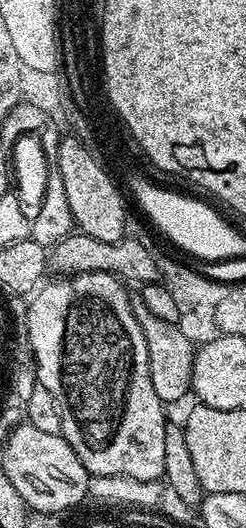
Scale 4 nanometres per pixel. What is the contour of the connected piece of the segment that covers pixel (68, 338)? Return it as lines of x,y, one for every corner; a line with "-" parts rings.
81,271
77,275
61,277
56,280
58,283
46,282
32,296
33,304
28,304
25,312
27,321
27,334
29,344
33,350
33,362
37,368
37,382
49,390
59,401
59,409
63,417
63,429
61,436
75,449
79,461
89,471
90,476
98,475
122,475
128,479
138,479
144,483
152,483
160,480
164,476
164,427
167,420
166,408
161,402
161,398
155,393
155,385
151,385
151,373
149,372
149,362
147,361
147,341
143,337
143,329
133,312
134,300
129,299
126,284
118,276
110,275
108,271

